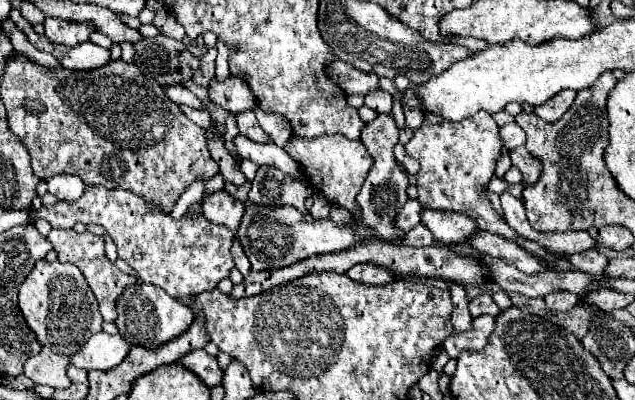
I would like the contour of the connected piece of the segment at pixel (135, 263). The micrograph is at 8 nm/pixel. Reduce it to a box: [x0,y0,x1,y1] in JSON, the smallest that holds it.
[37,186,235,296]

